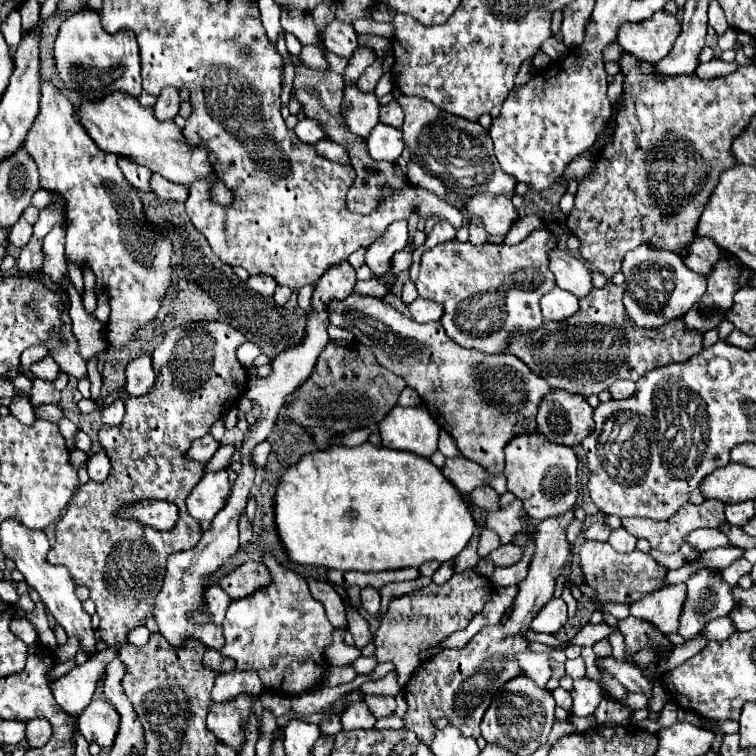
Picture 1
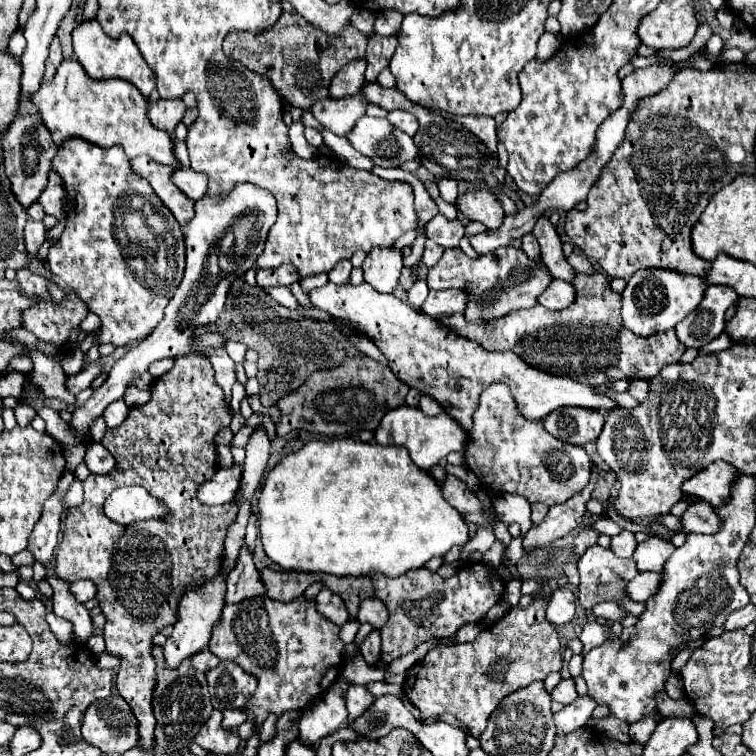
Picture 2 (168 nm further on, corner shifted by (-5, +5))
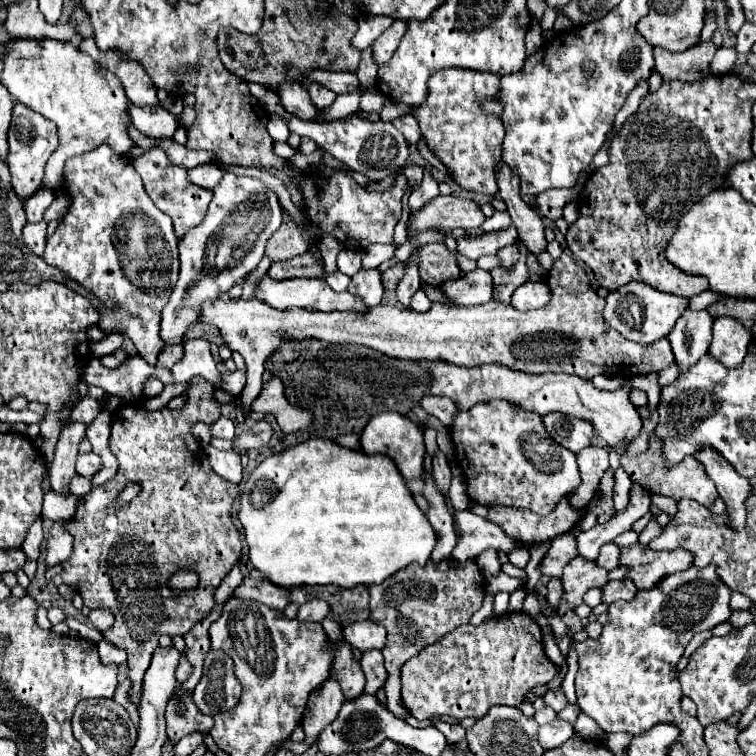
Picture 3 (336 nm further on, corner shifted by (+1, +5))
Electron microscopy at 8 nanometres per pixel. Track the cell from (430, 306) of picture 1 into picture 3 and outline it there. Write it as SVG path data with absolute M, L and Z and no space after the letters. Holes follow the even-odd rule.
M475 268L473 272L463 274L455 282L443 282L443 286L439 288L453 304L477 306L477 304L487 304L491 300L493 282L489 270Z

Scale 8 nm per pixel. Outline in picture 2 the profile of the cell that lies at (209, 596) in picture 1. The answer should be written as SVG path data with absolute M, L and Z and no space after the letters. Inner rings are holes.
M243 544L241 552L237 556L237 564L229 572L229 578L227 578L225 602L227 604L237 604L237 602L241 602L245 598L263 596L263 594L265 594L265 588L261 584L259 570L253 564L253 556L251 556L247 544Z

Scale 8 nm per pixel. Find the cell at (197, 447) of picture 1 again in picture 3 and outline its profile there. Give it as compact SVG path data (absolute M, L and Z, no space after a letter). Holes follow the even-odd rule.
M221 416L221 418L219 418L219 422L211 424L211 436L213 436L213 438L233 440L233 436L235 436L235 424L233 424L229 418Z

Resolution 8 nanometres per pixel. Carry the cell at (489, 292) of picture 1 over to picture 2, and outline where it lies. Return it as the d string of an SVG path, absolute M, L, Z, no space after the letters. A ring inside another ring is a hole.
M503 246L489 254L479 254L477 258L469 258L461 248L449 248L443 252L439 262L429 268L427 286L429 290L445 290L445 288L461 288L467 292L467 308L463 312L467 322L475 320L497 320L509 312L521 308L537 306L537 298L541 290L545 290L553 282L543 260L531 260L521 248Z

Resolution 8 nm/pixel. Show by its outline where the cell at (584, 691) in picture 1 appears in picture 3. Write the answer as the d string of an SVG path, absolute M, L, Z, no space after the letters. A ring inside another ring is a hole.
M555 720L547 726L541 726L537 730L537 740L543 746L543 750L553 750L559 748L563 742L567 742L573 736L573 726L563 720Z

